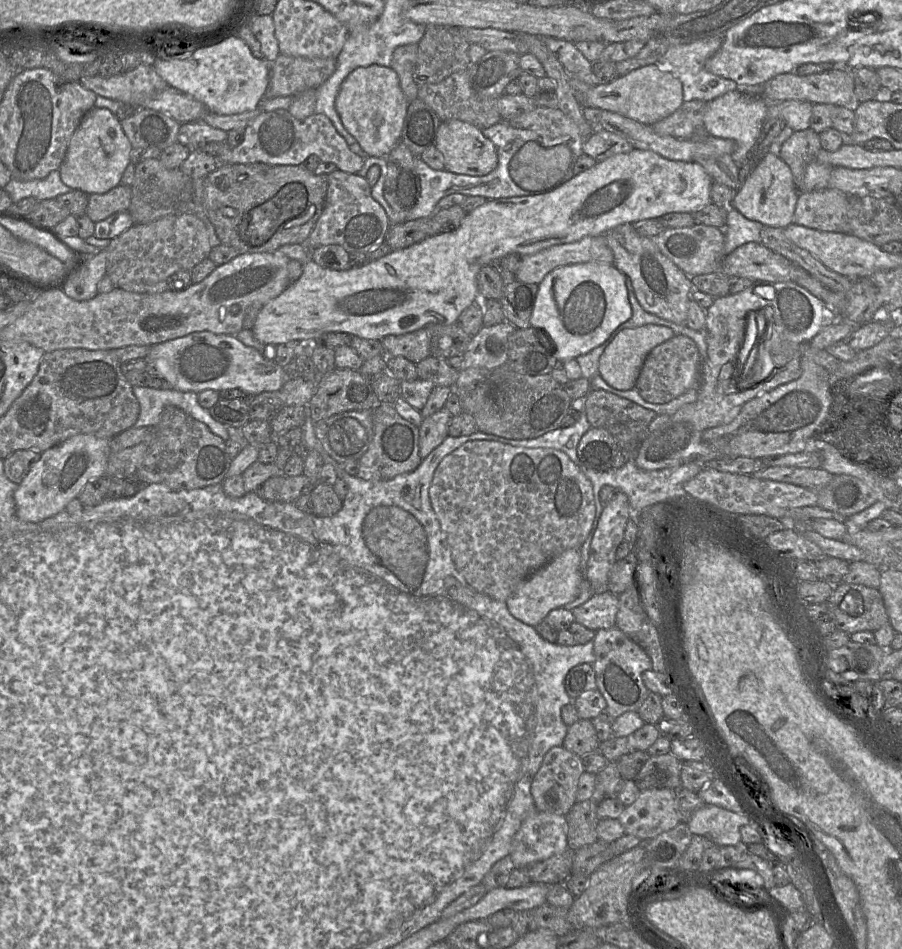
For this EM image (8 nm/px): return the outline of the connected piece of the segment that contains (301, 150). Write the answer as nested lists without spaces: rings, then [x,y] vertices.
[[[285,109],[260,112],[245,128],[244,139],[232,149],[228,163],[300,165],[311,155],[317,156],[323,162],[333,163],[338,170],[351,174],[357,173],[364,164],[364,159],[350,149],[326,115],[314,113],[299,120]]]

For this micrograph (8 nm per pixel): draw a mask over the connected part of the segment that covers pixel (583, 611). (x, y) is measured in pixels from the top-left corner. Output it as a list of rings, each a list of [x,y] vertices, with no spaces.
[[[606,591],[592,595],[585,603],[574,608],[572,613],[576,622],[597,631],[616,625],[618,608],[618,595]]]

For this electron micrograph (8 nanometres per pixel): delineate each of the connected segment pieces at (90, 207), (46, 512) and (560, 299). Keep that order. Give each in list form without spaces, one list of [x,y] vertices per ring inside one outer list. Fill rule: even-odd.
[[[122,184],[104,194],[90,194],[88,195],[86,215],[97,223],[114,213],[128,211],[131,198],[131,187]]]
[[[78,434],[42,452],[39,461],[31,467],[14,492],[18,519],[23,522],[40,523],[65,510],[67,504],[78,497],[83,487],[90,480],[106,475],[110,455],[110,441],[111,439],[100,438],[93,434]]]
[[[587,262],[560,266],[549,272],[539,284],[530,326],[544,332],[554,345],[558,362],[576,359],[603,344],[611,334],[632,316],[626,287],[627,276],[613,264]]]

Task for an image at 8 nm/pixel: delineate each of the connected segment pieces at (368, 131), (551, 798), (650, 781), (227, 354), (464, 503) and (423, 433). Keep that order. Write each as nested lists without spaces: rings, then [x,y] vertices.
[[[373,64],[353,70],[342,83],[335,109],[345,129],[370,157],[386,157],[401,140],[408,101],[391,67]]]
[[[564,746],[552,747],[544,756],[542,764],[533,778],[531,795],[539,811],[565,815],[576,802],[580,776],[584,773],[582,757],[568,751]]]
[[[671,752],[651,756],[643,765],[634,781],[640,791],[651,788],[669,788],[679,791],[682,761]]]
[[[201,331],[150,347],[145,357],[148,364],[165,379],[172,389],[200,393],[212,389],[239,388],[248,397],[263,392],[280,391],[287,381],[285,370],[275,360],[267,359],[253,347],[245,345],[235,335]]]
[[[491,440],[467,441],[446,455],[434,472],[429,488],[429,497],[441,529],[445,532],[457,571],[473,589],[502,602],[505,602],[530,575],[556,556],[568,549],[580,549],[592,529],[596,513],[591,482],[564,452],[552,448],[516,447]]]
[[[443,407],[434,414],[423,418],[419,426],[419,454],[426,458],[448,436],[448,426],[452,415]]]

